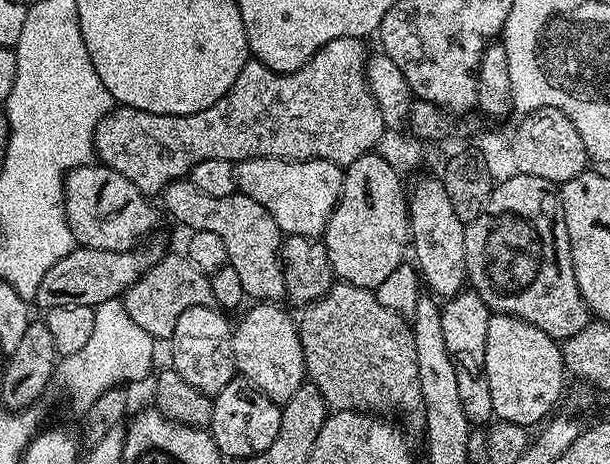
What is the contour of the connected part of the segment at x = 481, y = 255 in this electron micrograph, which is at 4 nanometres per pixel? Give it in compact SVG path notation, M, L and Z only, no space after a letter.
M512 172L511 177L507 177L503 182L496 184L489 195L489 203L485 203L485 211L477 215L477 219L466 222L465 225L465 267L467 268L467 279L470 288L478 294L492 314L504 313L510 317L521 319L525 323L533 323L545 331L554 341L560 343L568 337L577 335L577 331L584 329L589 320L589 310L585 299L581 299L581 291L577 287L577 279L573 275L573 259L571 258L571 244L569 235L565 227L565 215L563 214L563 204L557 192L556 182L549 179L537 179L537 175L525 175L524 173Z

